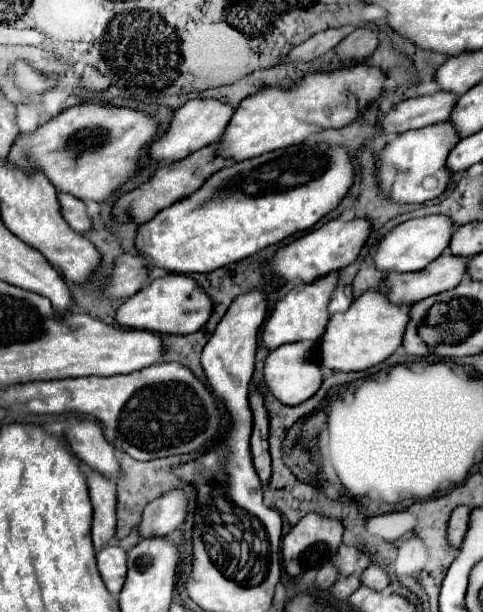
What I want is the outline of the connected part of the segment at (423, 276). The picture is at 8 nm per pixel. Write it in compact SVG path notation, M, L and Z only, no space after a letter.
M441 254L425 270L409 274L387 274L385 286L389 300L395 304L413 304L433 294L455 288L467 276L467 260L455 254Z

